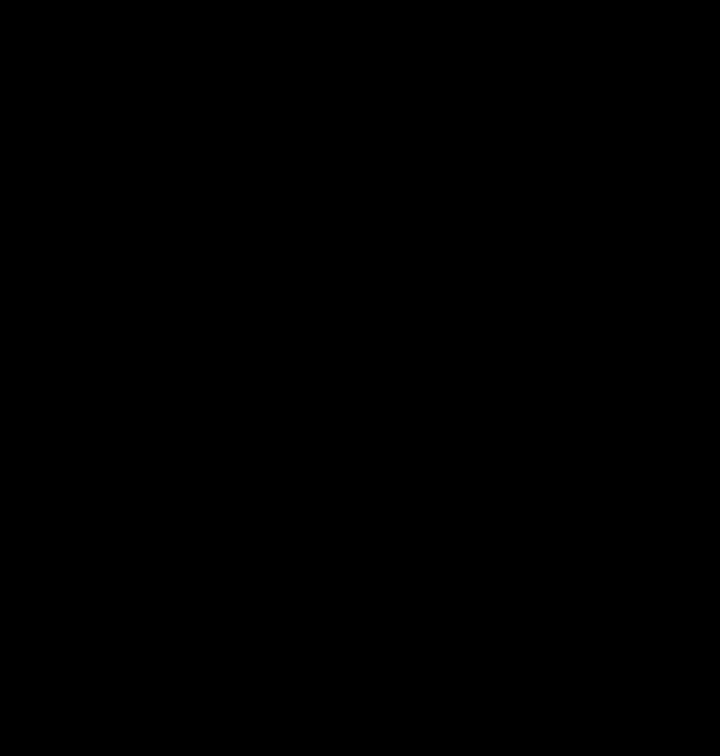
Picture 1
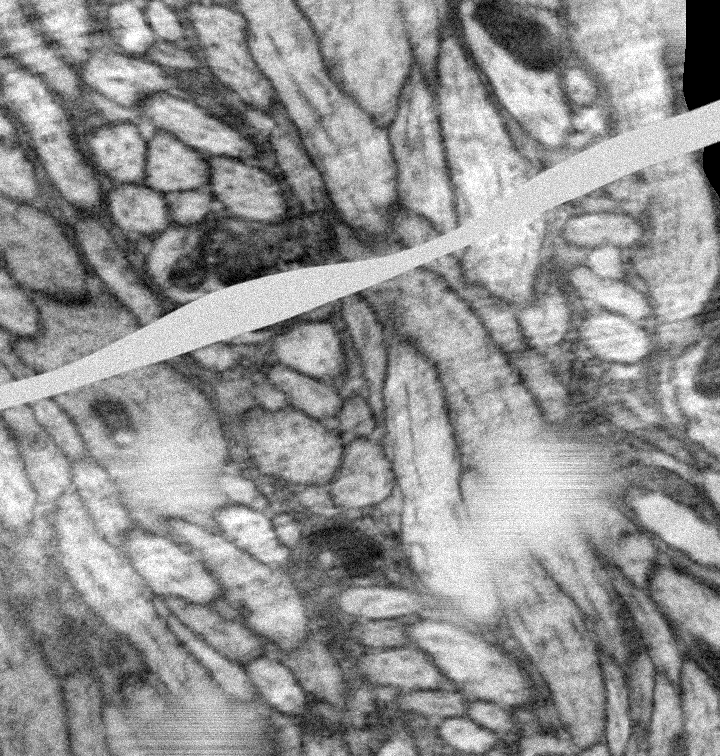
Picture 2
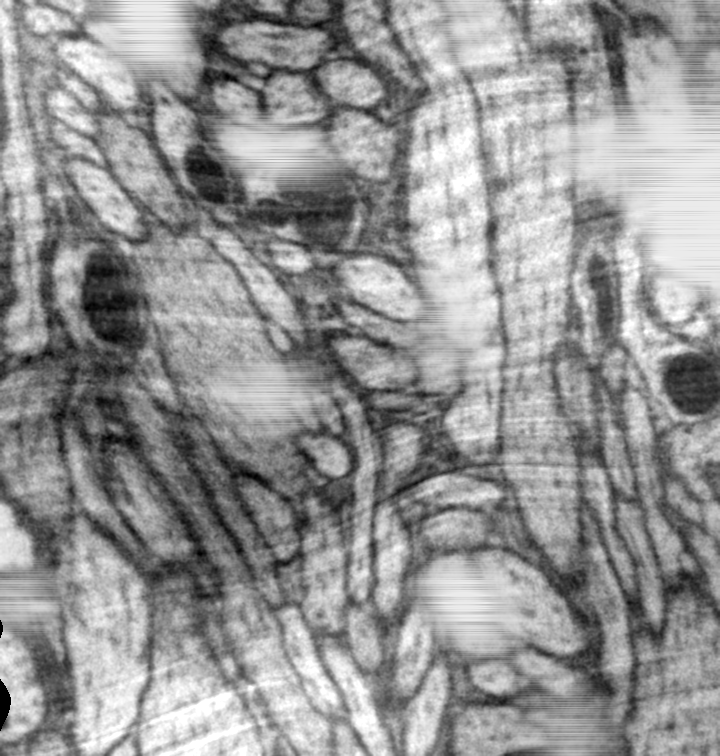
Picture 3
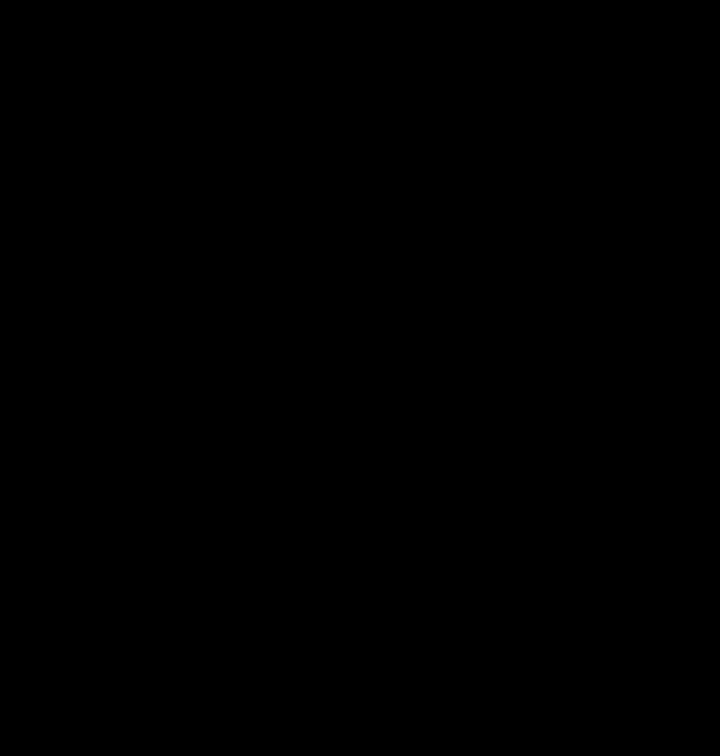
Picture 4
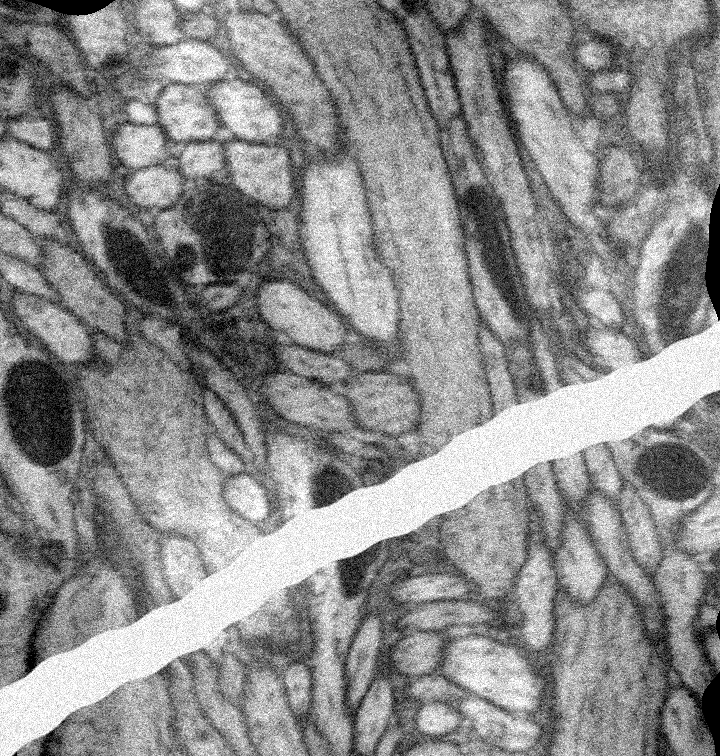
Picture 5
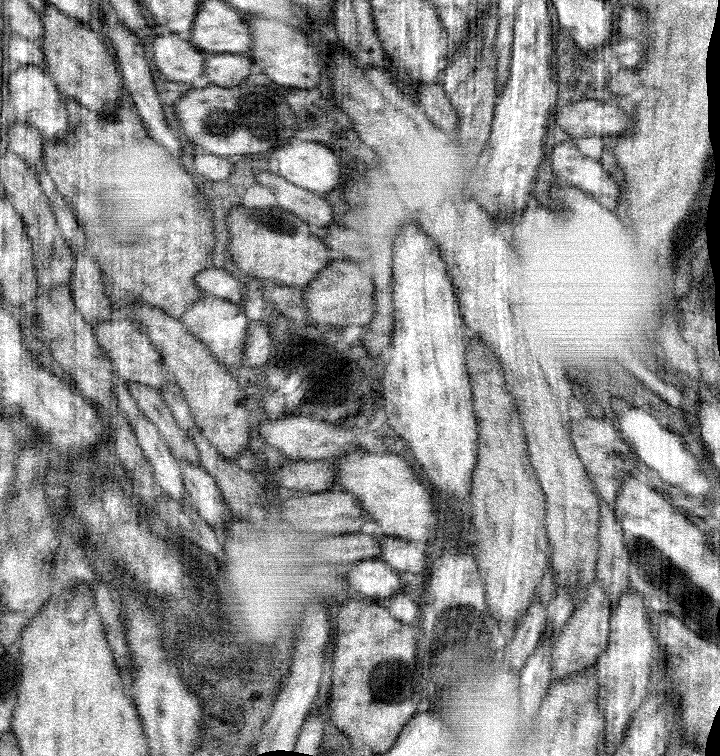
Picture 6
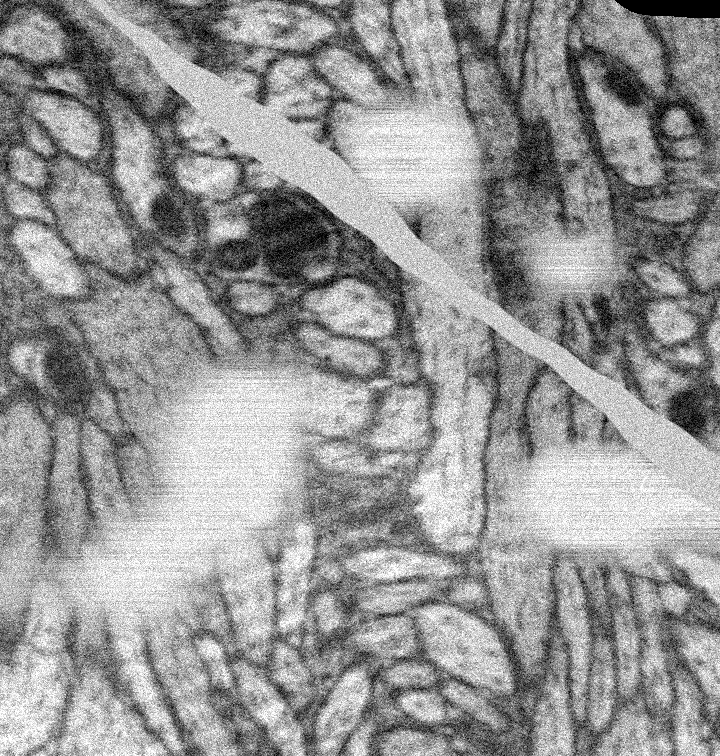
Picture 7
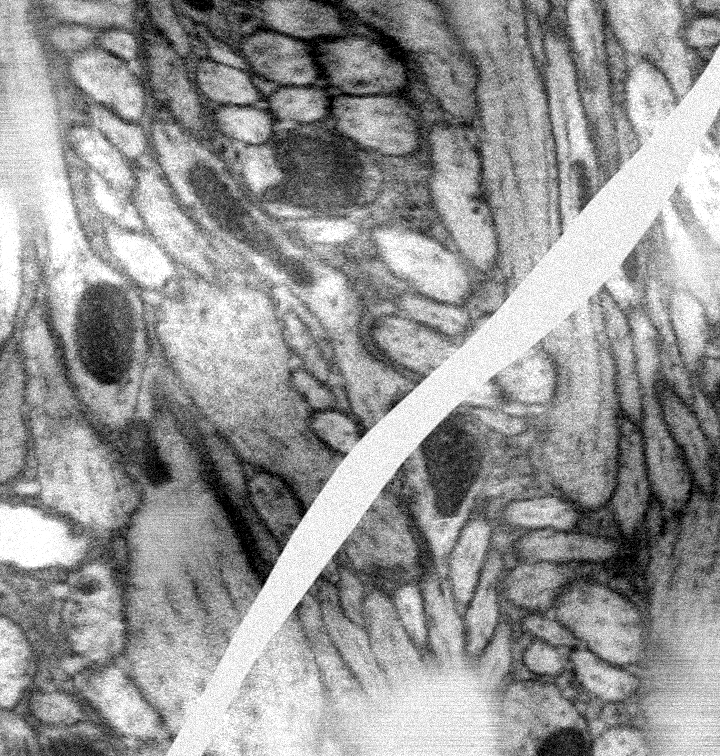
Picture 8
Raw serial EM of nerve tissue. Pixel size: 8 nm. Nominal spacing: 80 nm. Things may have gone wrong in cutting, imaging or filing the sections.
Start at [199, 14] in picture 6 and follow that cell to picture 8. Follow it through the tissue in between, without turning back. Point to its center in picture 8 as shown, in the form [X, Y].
[278, 60]

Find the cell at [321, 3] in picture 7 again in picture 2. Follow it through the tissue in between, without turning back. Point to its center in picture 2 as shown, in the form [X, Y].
[165, 54]

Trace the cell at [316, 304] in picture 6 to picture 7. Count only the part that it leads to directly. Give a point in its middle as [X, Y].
[401, 426]

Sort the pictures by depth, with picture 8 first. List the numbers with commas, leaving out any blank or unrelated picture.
8, 5, 3, 7, 2, 6

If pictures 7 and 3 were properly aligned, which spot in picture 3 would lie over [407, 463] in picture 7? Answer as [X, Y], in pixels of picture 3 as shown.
[434, 404]

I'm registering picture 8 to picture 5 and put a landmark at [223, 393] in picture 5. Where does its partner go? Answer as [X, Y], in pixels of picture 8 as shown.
[308, 325]

